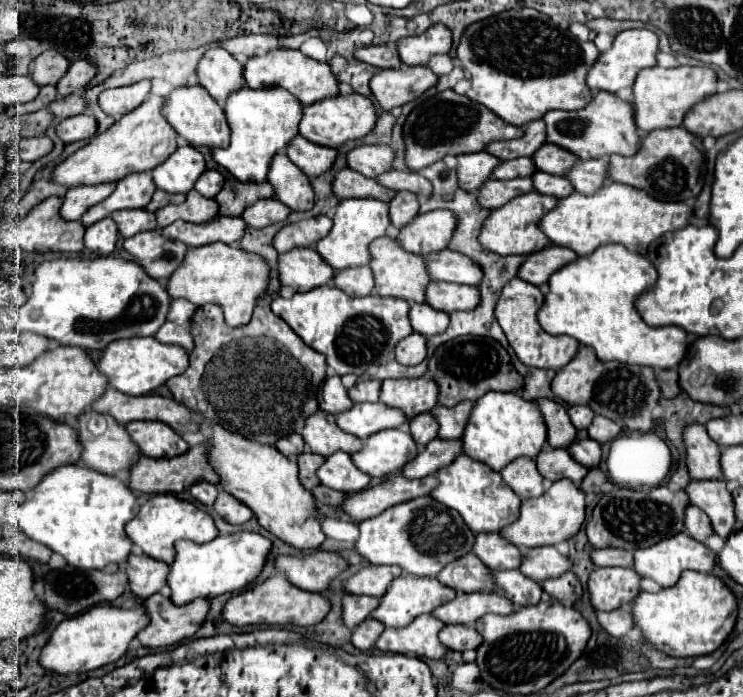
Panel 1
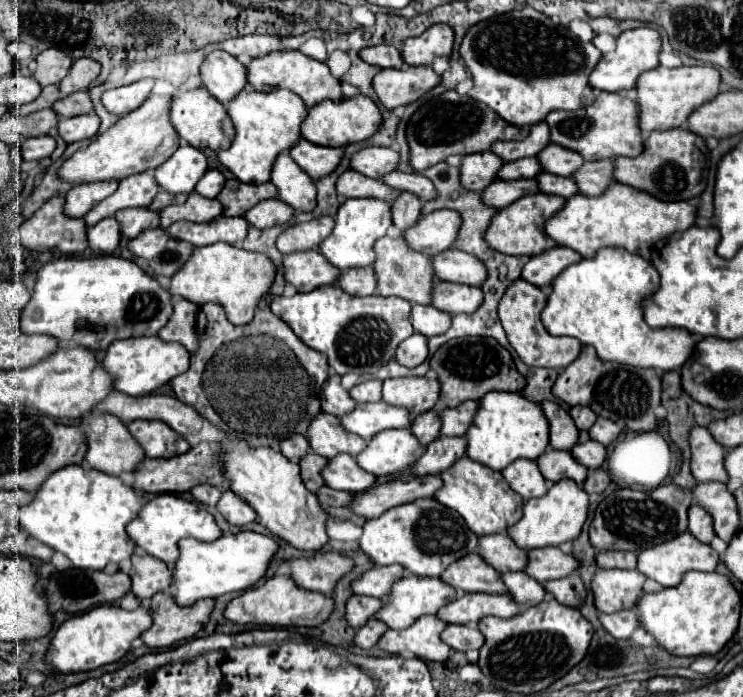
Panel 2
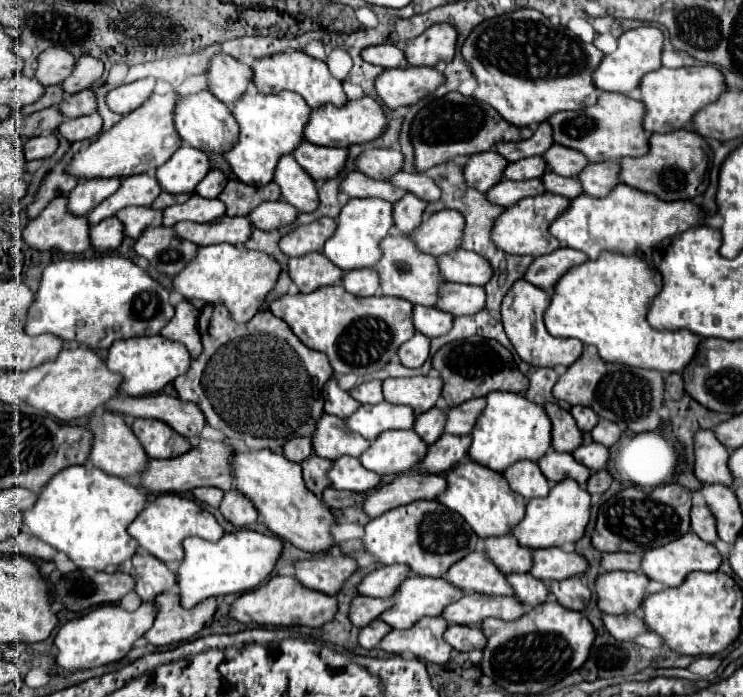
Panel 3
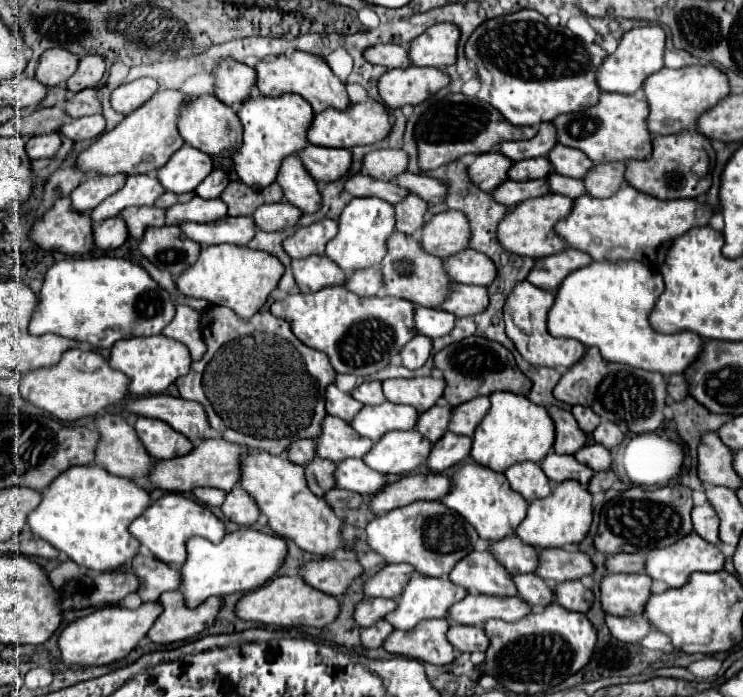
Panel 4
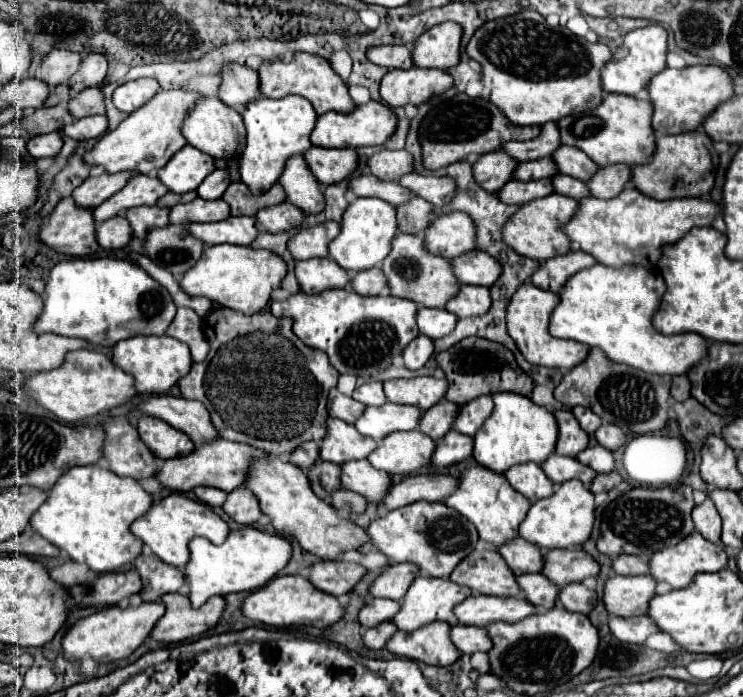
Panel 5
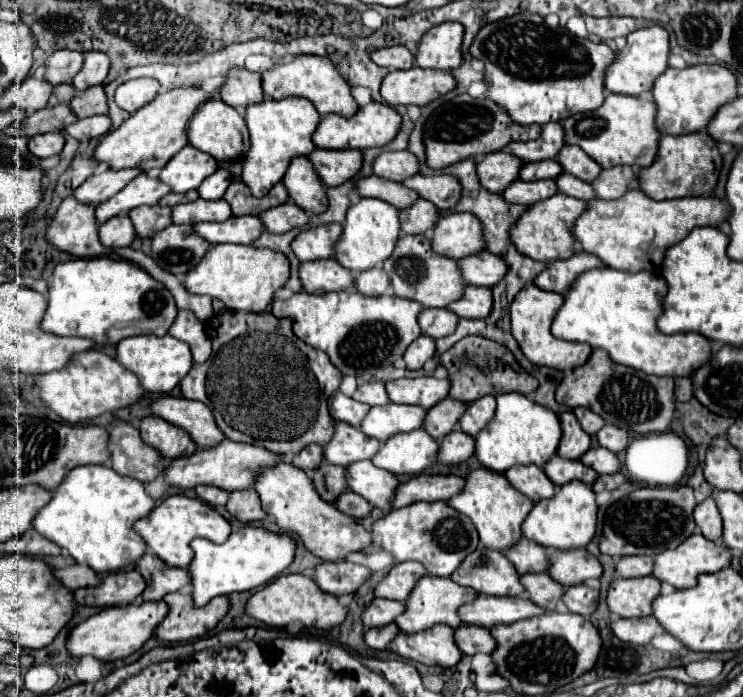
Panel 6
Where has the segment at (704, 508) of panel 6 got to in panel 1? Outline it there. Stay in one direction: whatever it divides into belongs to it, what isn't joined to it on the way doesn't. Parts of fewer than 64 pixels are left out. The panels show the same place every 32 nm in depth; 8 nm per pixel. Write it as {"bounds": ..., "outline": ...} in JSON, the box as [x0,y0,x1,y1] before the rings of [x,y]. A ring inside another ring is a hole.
{"bounds":[686,506,712,542],"outline":[[[688,506],[688,512],[686,512],[686,532],[692,534],[698,542],[704,542],[712,534],[710,518],[704,512],[700,512],[698,506]]]}

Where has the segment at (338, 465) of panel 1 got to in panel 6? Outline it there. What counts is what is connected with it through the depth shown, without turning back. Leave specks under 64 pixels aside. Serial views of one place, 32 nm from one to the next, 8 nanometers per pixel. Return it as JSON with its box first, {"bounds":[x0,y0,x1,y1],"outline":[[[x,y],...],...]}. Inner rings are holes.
{"bounds":[346,460,402,510],"outline":[[[370,460],[350,464],[346,470],[348,486],[352,492],[364,496],[370,504],[374,504],[380,510],[392,510],[394,492],[402,484],[396,474],[376,468]]]}

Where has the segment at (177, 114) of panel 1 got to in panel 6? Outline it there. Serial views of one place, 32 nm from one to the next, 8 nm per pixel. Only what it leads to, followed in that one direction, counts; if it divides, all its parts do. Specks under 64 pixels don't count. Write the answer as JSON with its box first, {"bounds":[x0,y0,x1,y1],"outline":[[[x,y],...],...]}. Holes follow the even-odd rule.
{"bounds":[188,98,250,162],"outline":[[[212,98],[206,104],[202,104],[202,108],[198,108],[196,116],[188,124],[188,140],[194,148],[198,148],[222,162],[240,158],[250,148],[248,146],[250,138],[248,138],[248,128],[244,124],[244,116],[236,108],[224,104],[220,98]]]}

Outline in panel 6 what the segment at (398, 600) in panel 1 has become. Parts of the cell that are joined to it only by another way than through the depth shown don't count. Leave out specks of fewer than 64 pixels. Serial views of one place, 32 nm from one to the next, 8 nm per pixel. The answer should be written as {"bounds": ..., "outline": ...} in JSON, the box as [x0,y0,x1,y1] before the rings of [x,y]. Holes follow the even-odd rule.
{"bounds":[396,576,478,632],"outline":[[[424,576],[416,584],[416,588],[412,590],[410,598],[404,602],[406,612],[396,618],[396,624],[398,624],[398,628],[402,632],[420,632],[420,630],[432,628],[434,624],[448,624],[452,628],[458,628],[462,624],[462,620],[458,616],[458,608],[472,602],[476,596],[478,594],[472,588],[464,588],[464,586],[456,584],[456,582],[452,582],[450,578]]]}

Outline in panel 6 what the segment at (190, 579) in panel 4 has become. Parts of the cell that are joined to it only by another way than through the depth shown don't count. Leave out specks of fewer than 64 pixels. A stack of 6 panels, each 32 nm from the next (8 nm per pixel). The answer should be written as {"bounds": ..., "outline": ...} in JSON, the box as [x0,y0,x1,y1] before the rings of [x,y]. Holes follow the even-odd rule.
{"bounds":[188,526,296,606],"outline":[[[244,526],[232,532],[224,544],[196,538],[190,546],[194,550],[194,560],[188,570],[192,574],[192,596],[196,606],[206,606],[216,596],[266,586],[292,564],[296,554],[296,540],[292,536],[274,534],[256,526]]]}

